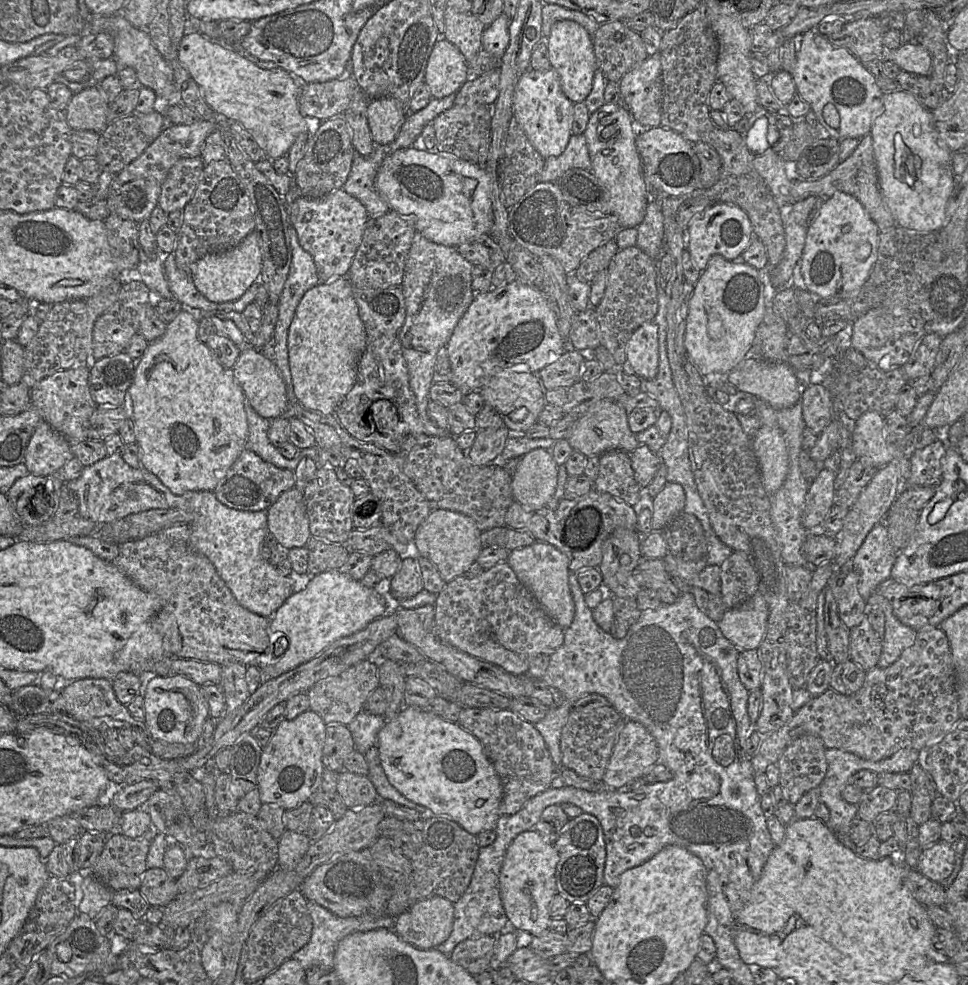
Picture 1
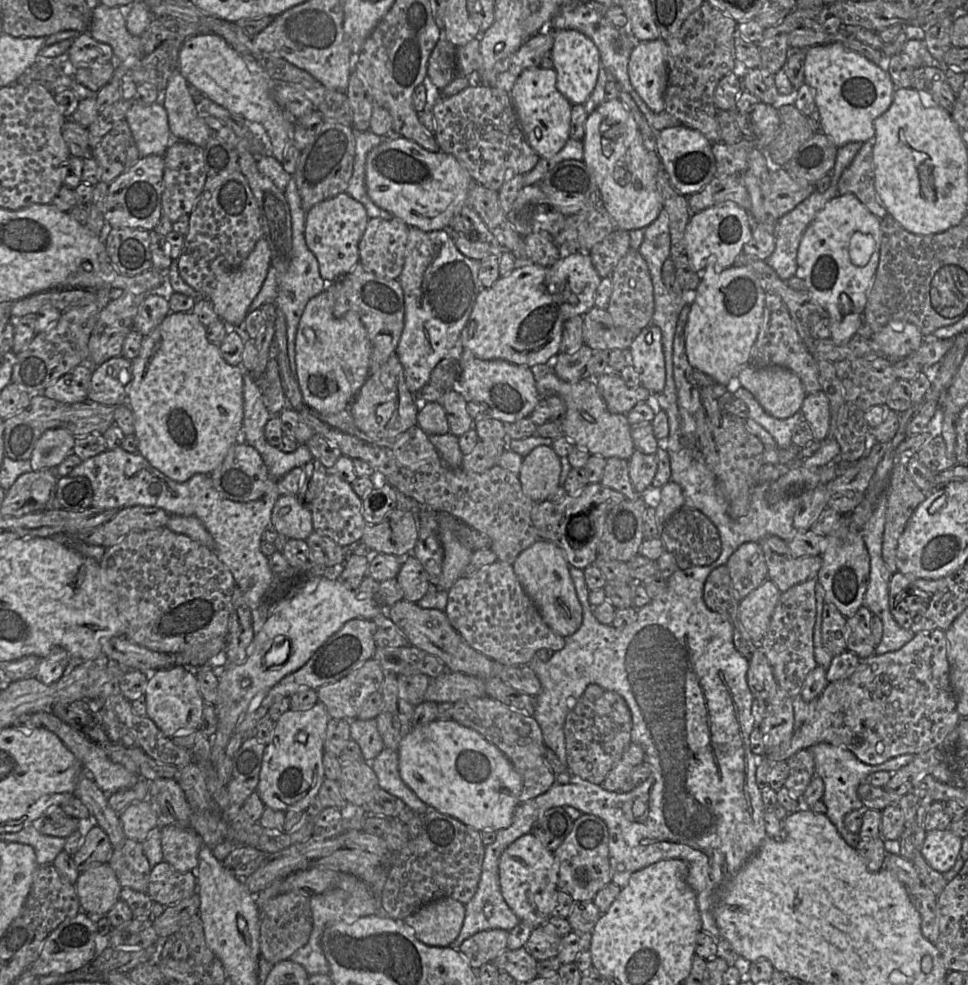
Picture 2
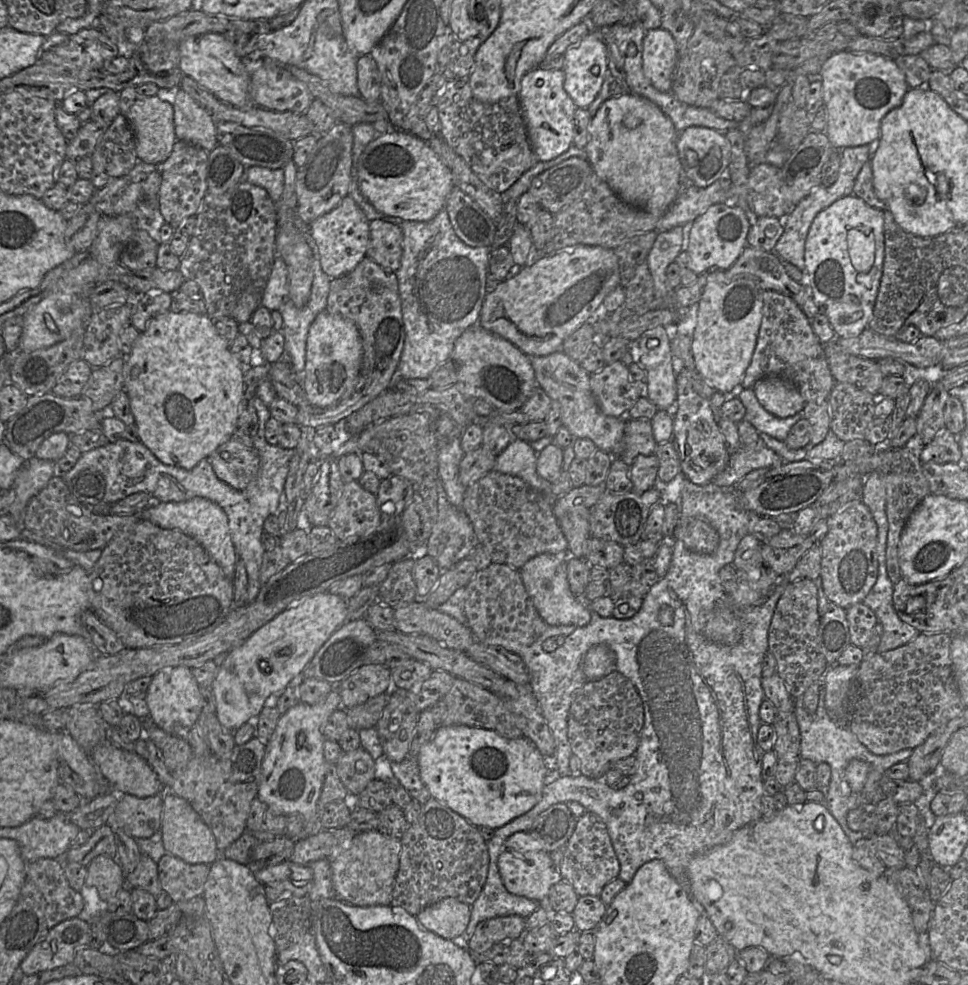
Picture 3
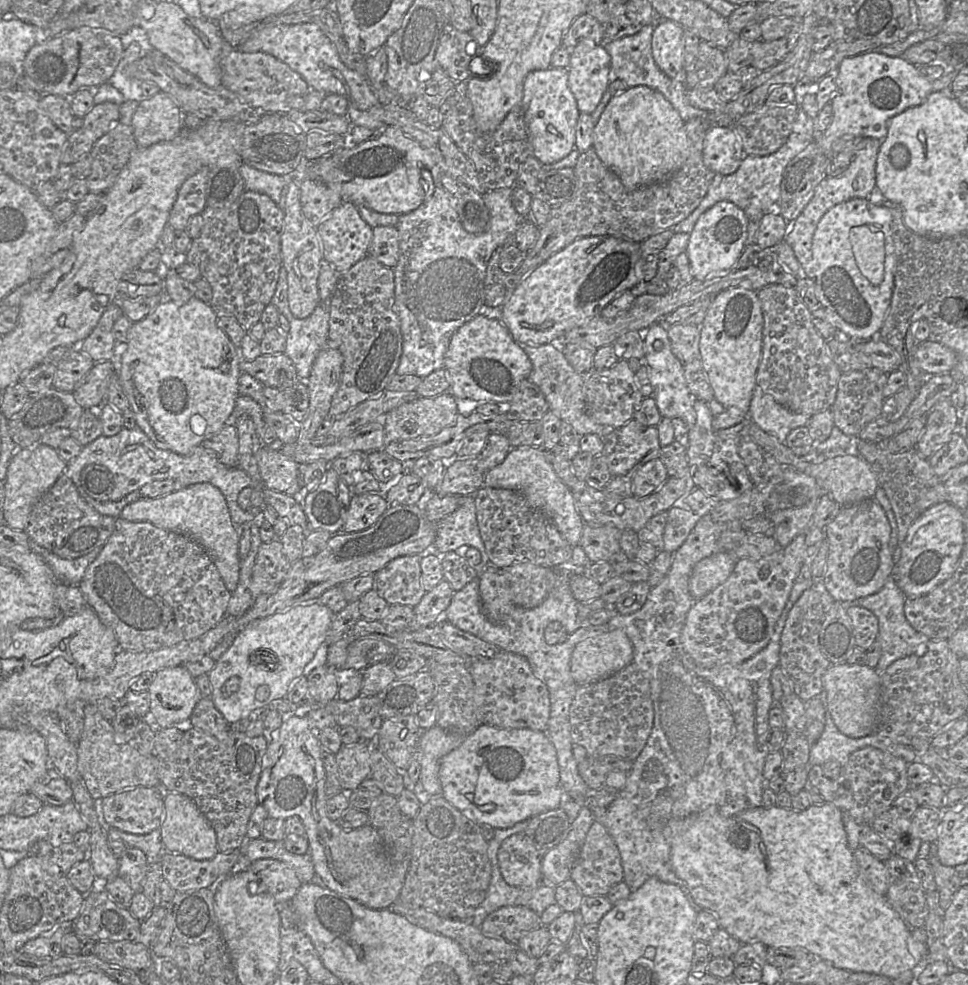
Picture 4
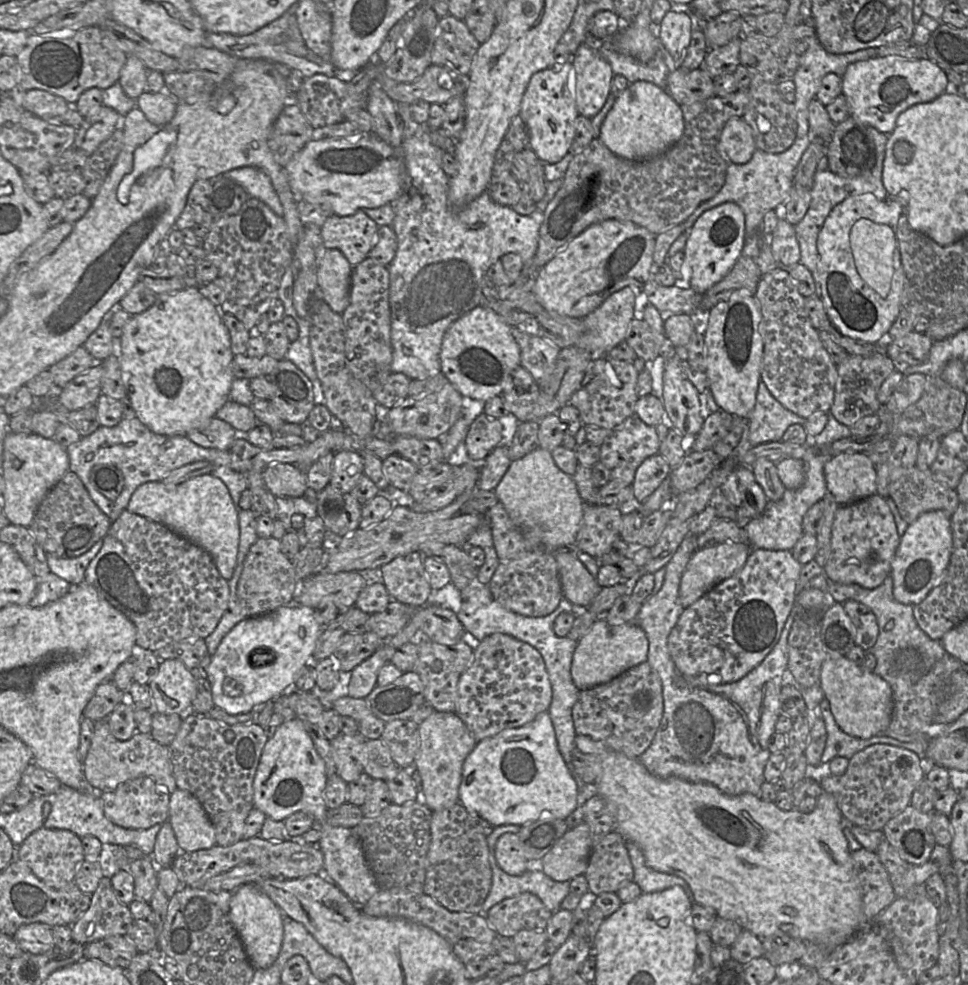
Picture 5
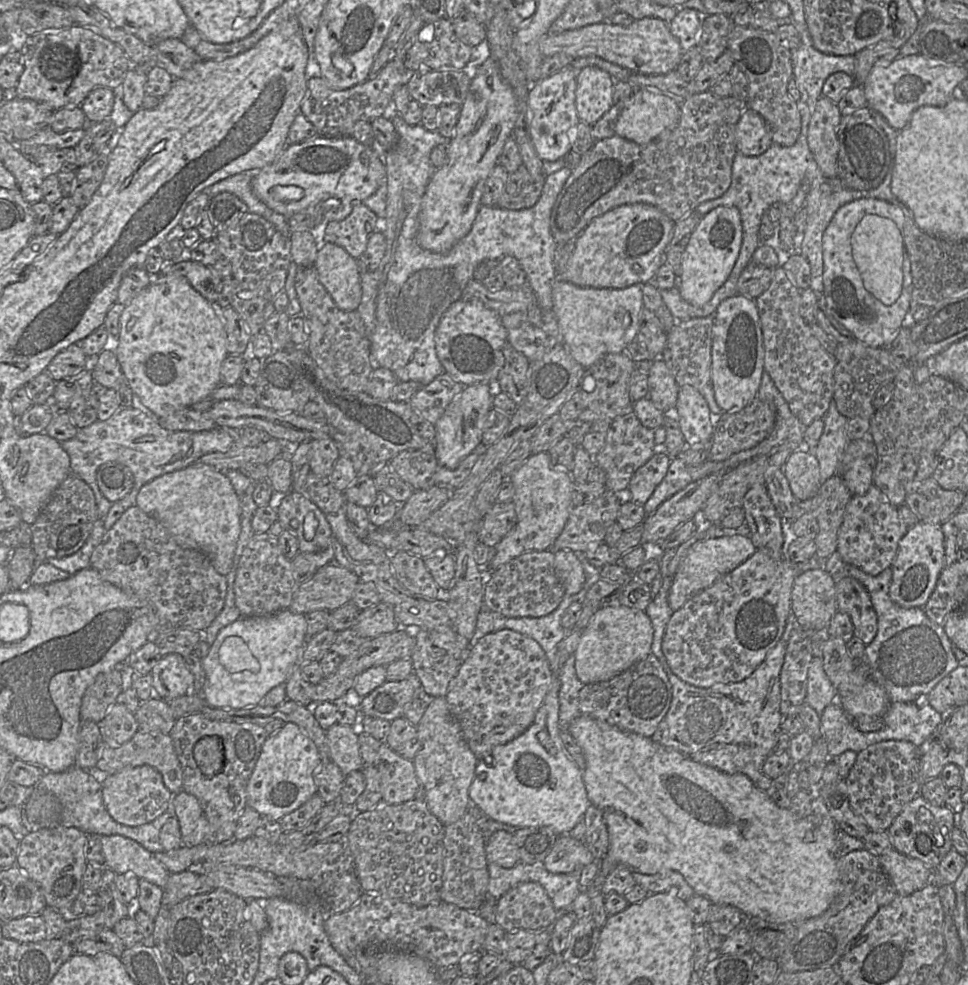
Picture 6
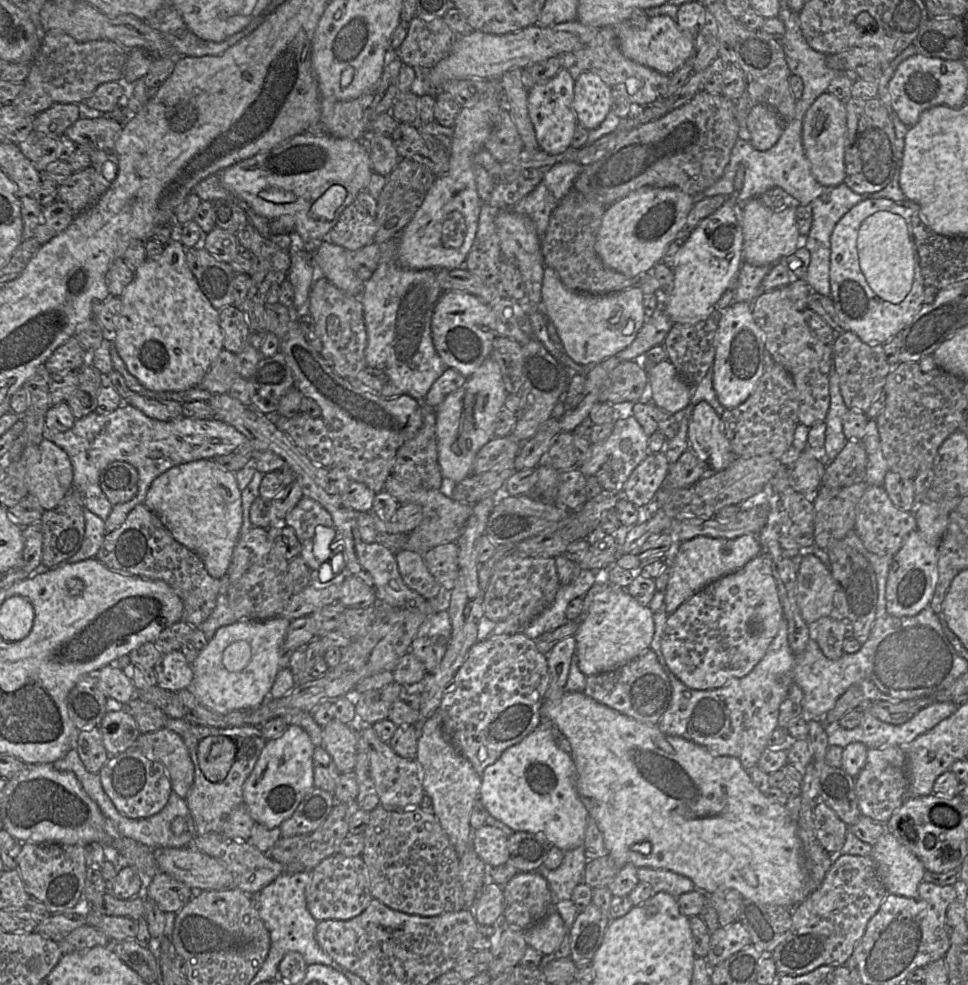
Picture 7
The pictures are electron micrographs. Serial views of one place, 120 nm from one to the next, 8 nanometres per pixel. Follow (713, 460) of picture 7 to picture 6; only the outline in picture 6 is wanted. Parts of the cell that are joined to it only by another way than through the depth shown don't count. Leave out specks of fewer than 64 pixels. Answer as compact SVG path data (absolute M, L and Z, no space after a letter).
M691 385L680 386L675 409L686 442L692 445L712 439L715 417L696 388Z

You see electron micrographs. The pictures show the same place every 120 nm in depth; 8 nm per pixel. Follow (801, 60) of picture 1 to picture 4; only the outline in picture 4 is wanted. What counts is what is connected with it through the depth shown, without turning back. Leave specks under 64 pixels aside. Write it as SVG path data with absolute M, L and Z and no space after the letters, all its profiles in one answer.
M873 51L844 58L834 74L834 81L835 91L830 101L832 121L823 133L814 131L814 139L826 157L833 142L846 134L884 139L887 121L905 109L921 104L933 89L933 81L928 80L917 65L901 56Z

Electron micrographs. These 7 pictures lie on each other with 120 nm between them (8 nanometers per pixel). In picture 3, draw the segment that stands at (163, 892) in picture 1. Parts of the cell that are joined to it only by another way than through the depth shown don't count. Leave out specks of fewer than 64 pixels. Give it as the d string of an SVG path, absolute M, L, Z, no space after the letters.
M169 853L156 862L161 889L174 903L203 894L209 864L189 864Z

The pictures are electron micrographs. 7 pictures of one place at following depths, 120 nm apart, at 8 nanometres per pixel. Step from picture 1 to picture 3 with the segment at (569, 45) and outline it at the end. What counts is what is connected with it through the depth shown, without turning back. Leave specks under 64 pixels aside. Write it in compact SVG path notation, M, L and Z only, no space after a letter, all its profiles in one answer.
M593 30L569 46L563 56L563 87L577 108L587 109L609 75L607 45Z

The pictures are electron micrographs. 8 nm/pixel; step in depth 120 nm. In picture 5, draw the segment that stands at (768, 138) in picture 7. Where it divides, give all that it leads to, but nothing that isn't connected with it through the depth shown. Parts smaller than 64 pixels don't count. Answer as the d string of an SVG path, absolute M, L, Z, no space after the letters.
M742 117L728 120L721 132L718 151L728 163L744 164L756 150L751 127Z

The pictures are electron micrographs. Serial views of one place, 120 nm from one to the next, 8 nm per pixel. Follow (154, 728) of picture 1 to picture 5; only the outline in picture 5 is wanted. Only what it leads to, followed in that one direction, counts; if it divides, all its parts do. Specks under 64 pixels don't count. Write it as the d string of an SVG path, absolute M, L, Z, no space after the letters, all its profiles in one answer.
M178 659L160 660L149 687L157 711L180 714L184 717L197 693L197 681L184 663Z

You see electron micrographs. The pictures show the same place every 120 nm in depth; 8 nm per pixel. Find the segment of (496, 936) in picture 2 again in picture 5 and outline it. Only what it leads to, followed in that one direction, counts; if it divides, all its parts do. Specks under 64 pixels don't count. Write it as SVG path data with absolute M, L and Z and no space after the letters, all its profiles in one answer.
M524 892L494 905L486 918L497 935L513 938L520 930L546 930L552 915L538 896Z

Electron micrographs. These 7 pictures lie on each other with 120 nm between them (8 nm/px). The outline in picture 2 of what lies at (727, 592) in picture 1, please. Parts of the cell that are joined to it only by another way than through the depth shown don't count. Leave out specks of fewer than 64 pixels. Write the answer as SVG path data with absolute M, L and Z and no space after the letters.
M746 542L729 557L725 564L738 600L744 599L768 578L768 567L761 546Z

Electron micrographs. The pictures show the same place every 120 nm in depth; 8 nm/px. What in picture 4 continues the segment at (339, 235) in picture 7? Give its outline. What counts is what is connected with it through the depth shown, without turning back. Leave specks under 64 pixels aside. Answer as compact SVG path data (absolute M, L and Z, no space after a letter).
M343 201L316 227L322 245L323 259L339 273L346 272L369 254L373 239L373 228L362 218L358 206Z

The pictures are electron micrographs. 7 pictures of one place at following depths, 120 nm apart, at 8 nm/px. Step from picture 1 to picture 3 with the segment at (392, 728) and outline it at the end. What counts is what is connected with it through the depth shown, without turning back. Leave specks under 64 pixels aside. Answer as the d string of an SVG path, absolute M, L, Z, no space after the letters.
M439 725L415 759L430 797L475 827L493 830L538 803L549 772L549 763L527 738L506 739L494 731L464 725Z

